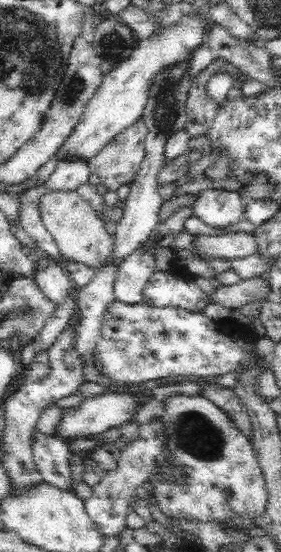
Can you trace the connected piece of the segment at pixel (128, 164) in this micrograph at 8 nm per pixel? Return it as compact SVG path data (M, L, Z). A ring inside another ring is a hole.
M139 119L88 160L91 172L97 174L109 191L131 183L141 170L146 155L147 133L147 125Z

